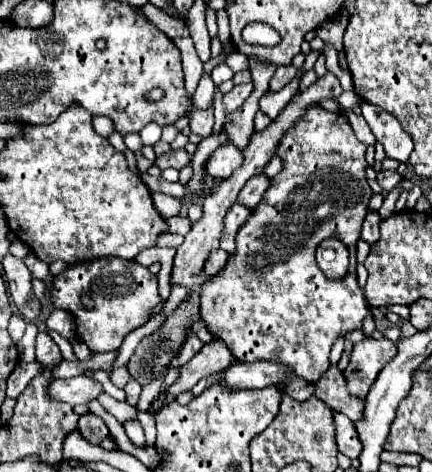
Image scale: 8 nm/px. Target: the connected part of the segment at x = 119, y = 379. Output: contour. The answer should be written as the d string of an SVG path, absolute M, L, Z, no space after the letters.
M118 367L118 369L110 371L110 379L112 379L112 383L114 383L116 387L120 387L120 389L122 389L122 387L128 383L130 373L128 373L128 369L126 369L126 367Z

